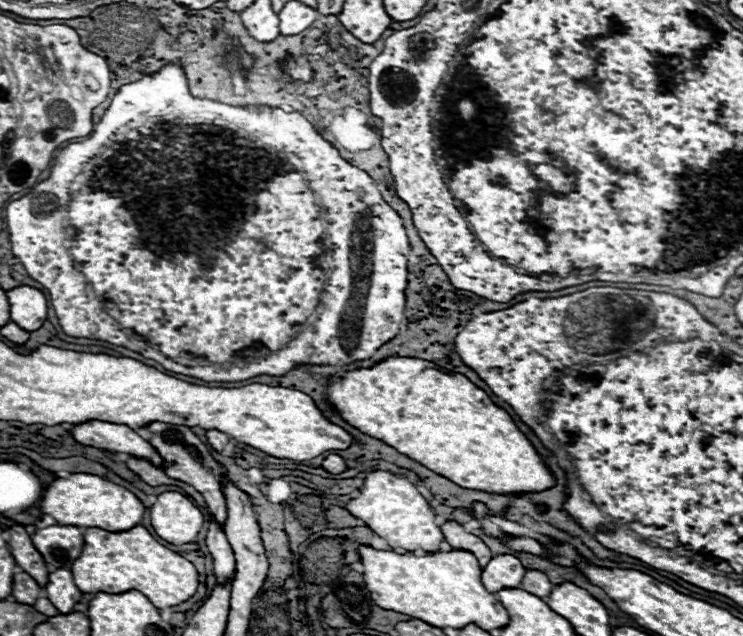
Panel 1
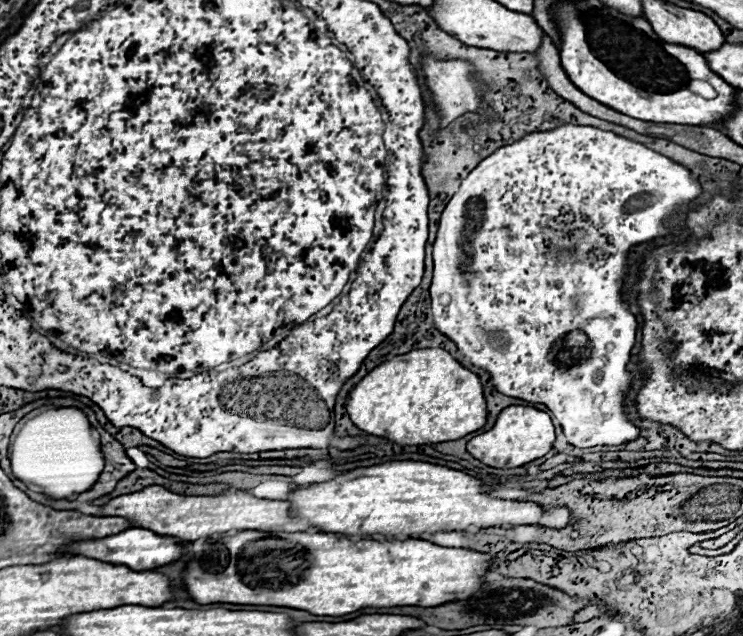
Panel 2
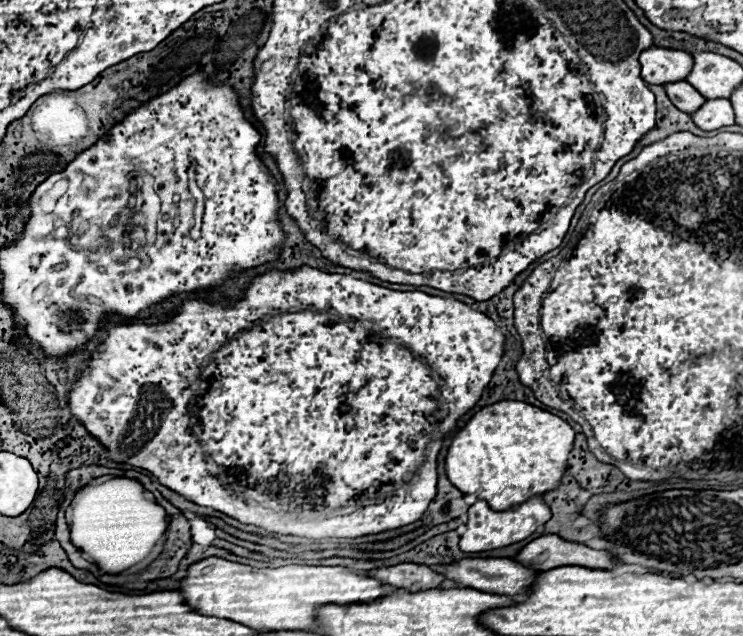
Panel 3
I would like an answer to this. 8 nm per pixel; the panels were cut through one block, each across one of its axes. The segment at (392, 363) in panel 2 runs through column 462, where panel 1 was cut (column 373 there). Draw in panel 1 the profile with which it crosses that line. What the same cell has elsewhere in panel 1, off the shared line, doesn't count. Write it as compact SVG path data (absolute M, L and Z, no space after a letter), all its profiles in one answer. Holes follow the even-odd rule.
M388 358L372 368L352 370L344 378L334 378L328 400L342 418L360 432L384 440L388 446L462 488L506 496L510 492L542 492L556 484L554 474L546 468L542 456L520 432L512 416L496 406L490 396L466 376L448 372L434 362L422 358Z

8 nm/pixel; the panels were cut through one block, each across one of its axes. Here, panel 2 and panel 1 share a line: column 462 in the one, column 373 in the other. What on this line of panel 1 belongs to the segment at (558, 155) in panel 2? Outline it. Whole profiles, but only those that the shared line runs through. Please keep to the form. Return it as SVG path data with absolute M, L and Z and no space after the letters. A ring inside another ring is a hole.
M172 62L172 64L166 64L166 66L162 66L162 68L160 68L160 70L158 70L158 72L154 72L154 74L152 74L152 76L144 76L144 78L142 78L142 80L138 80L138 82L130 82L130 84L124 84L124 86L120 86L120 88L118 88L118 92L116 92L116 94L114 94L114 98L112 98L112 100L110 100L110 106L108 106L108 108L106 108L106 112L104 112L104 116L102 116L102 118L100 118L100 122L98 122L98 124L96 124L96 126L94 126L94 132L92 132L92 134L90 134L90 138L88 138L88 140L86 140L86 142L78 142L78 144L70 144L70 146L66 146L66 148L64 148L64 150L56 150L56 152L54 152L54 160L51 160L51 161L50 161L50 162L48 162L48 163L50 163L50 164L49 164L49 166L48 166L48 168L49 168L49 167L50 167L50 166L52 166L52 170L50 170L50 176L48 176L48 178L46 178L46 180L42 180L42 182L40 182L40 184L37 184L37 180L36 180L36 184L32 184L32 186L30 186L30 187L33 187L33 186L34 186L34 188L32 188L32 192L30 192L30 194L26 194L26 196L22 196L22 198L18 198L18 199L17 199L17 200L13 200L13 201L9 201L9 198L8 198L8 200L6 200L6 202L4 202L4 206L2 206L2 230L3 230L3 229L4 229L4 228L5 228L5 227L7 227L7 229L8 229L8 232L10 232L10 244L12 244L12 254L14 254L14 256L16 256L16 258L20 258L20 262L22 262L22 264L24 264L24 268L26 268L26 272L28 272L28 274L30 274L30 276L32 276L32 280L36 280L36 282L40 282L40 284L42 284L42 286L44 286L44 288L46 288L46 290L48 290L48 298L50 298L50 304L52 304L52 308L54 308L54 312L56 312L56 318L58 318L58 322L60 322L60 326L62 326L62 330L64 330L64 334L68 334L68 336L74 336L74 338L94 338L94 340L106 340L106 342L112 342L112 344L114 344L114 345L116 345L116 346L123 346L123 347L124 347L124 348L128 348L128 349L130 349L130 350L132 350L132 351L134 351L134 352L138 352L138 353L140 353L140 354L142 354L142 356L146 356L146 358L152 358L152 360L156 360L156 362L160 362L160 364L162 364L162 366L164 366L164 368L166 368L166 370L172 370L172 372L178 372L178 374L186 374L186 376L194 376L194 378L200 378L200 380L206 380L206 382L242 382L242 380L248 380L248 378L252 378L252 376L260 376L260 374L270 374L270 376L282 376L282 374L286 374L286 372L290 372L290 370L292 370L292 368L296 368L296 366L304 366L304 364L314 364L314 366L336 366L336 364L340 364L340 362L342 362L342 364L352 364L352 362L356 362L356 360L368 360L368 358L372 358L372 354L374 354L374 352L376 352L376 350L378 350L378 348L380 348L380 346L384 346L384 344L386 344L386 342L390 342L390 340L392 340L392 338L394 338L394 336L396 336L396 334L398 334L398 330L400 330L400 328L398 328L398 326L400 326L400 322L402 322L402 318L404 318L404 312L406 312L406 284L408 284L408 252L410 252L410 240L408 240L408 234L406 234L406 230L404 230L404 224L402 224L402 218L400 218L400 216L398 216L398 214L396 214L396 210L394 210L394 208L392 208L392 206L390 206L390 204L386 204L386 200L384 200L384 198L382 198L382 194L380 194L380 190L378 190L378 184L376 184L376 182L374 182L374 180L372 180L372 178L370 178L370 176L368 176L368 174L366 174L366 172L364 172L364 170L360 170L360 168L356 168L356 166L352 166L352 164L350 164L350 162L346 162L346 160L344 160L344 158L342 158L342 156L340 156L340 152L338 152L338 150L336 150L336 148L334 148L334 146L332 146L332 144L330 144L330 142L328 142L328 140L324 140L324 138L322 138L322 136L320 136L320 132L318 132L318 130L316 130L316 128L314 128L314 126L312 126L312 124L310 124L310 122L308 122L308 120L306 120L306 118L304 118L304 116L302 116L302 114L300 114L300 112L284 112L284 110L280 110L280 108L270 108L270 106L250 106L250 108L240 108L240 106L228 106L228 104L222 104L222 102L216 102L216 100L208 100L208 98L194 98L194 96L192 96L192 94L190 94L190 86L188 86L188 78L186 78L186 72L184 72L184 68L182 68L182 64L180 64L180 62ZM174 124L184 124L184 126L192 126L192 124L196 124L196 126L192 126L192 128L184 128L184 126L174 126ZM212 124L220 124L220 126L212 126ZM226 128L232 128L232 130L226 130ZM106 144L108 144L108 148L104 148L104 152L100 152L100 156L96 156L96 152L98 152L98 150L100 150L100 148L102 148L102 146L106 146ZM94 156L96 156L96 160L90 160L90 158L94 158ZM58 160L62 160L62 162L58 162ZM86 162L88 162L88 164L86 164ZM310 182L318 182L318 186L316 186L316 190L314 190L314 188L312 188L312 186L310 186ZM35 185L36 185L36 186L35 186ZM292 326L296 326L296 328L292 328ZM298 326L302 326L302 328L298 328ZM160 354L164 354L164 356L166 356L166 358L174 358L174 360L176 360L176 358L190 358L190 360L192 360L192 358L202 358L202 360L204 360L204 362L202 362L202 364L204 364L204 366L182 366L182 364L176 364L176 362L174 362L174 360L160 360ZM260 358L262 358L262 360L260 360Z

